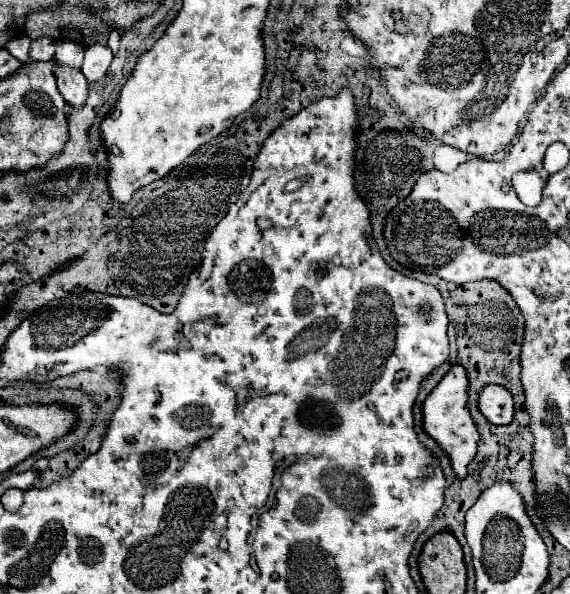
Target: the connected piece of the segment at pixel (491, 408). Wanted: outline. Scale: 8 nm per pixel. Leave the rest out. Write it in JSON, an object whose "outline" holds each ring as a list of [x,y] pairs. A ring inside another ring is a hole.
{"outline":[[[485,385],[479,393],[477,407],[493,425],[507,425],[513,419],[513,397],[501,385]]]}

